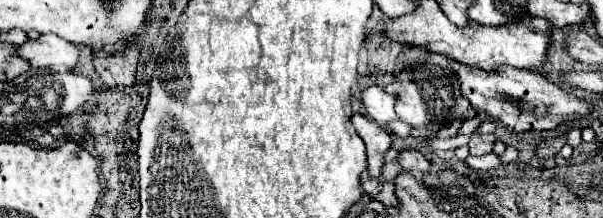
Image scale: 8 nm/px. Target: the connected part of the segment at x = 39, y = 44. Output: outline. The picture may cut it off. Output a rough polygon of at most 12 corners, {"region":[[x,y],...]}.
{"region":[[48,33],[18,45],[32,67],[68,71],[80,49]]}

